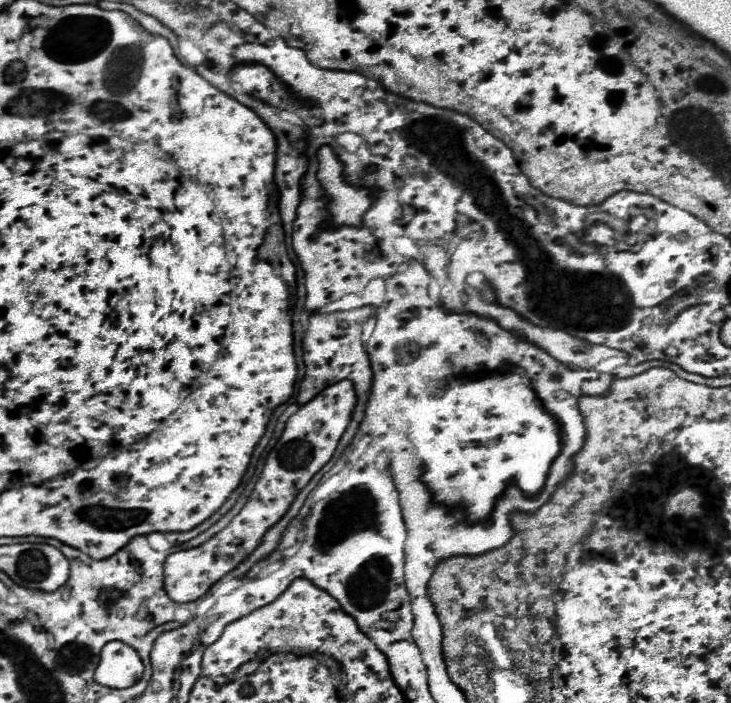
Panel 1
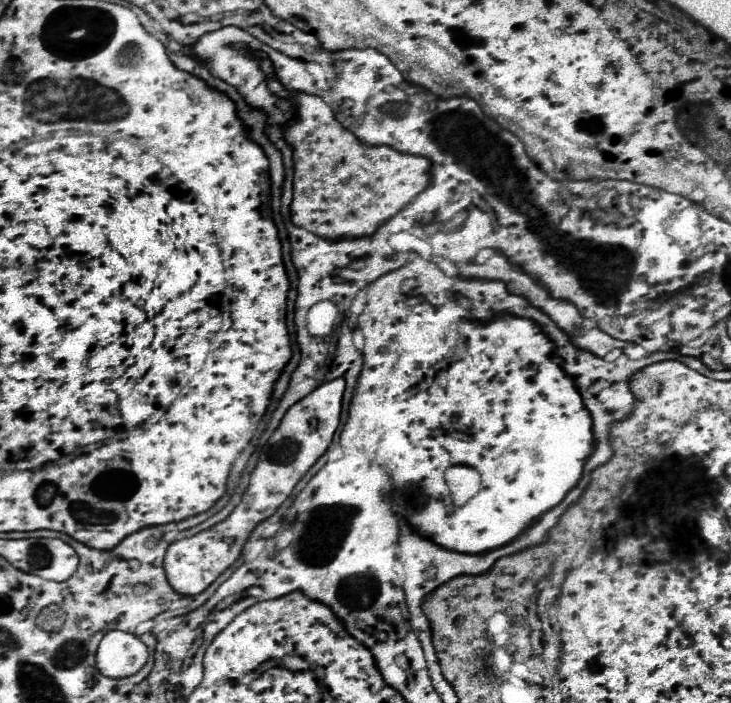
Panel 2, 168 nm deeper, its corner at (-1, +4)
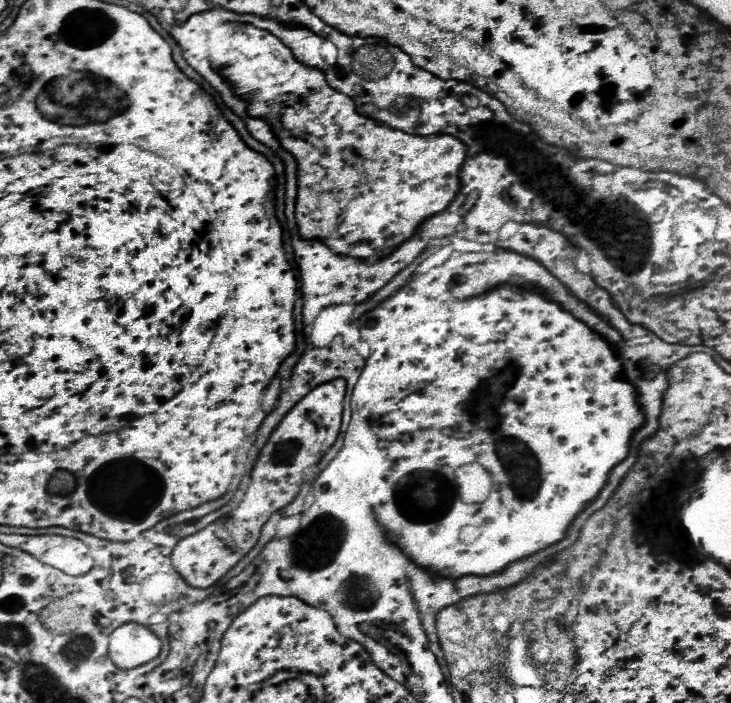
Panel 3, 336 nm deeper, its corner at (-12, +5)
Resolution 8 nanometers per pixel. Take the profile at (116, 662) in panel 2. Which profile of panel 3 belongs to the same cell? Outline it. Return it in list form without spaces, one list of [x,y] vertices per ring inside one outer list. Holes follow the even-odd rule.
[[[122,624],[110,634],[108,658],[118,668],[136,668],[160,654],[160,640],[142,624]]]

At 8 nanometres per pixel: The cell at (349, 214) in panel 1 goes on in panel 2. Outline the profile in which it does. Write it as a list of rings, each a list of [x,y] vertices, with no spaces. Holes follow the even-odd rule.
[[[247,51],[247,57],[259,61],[269,91],[295,105],[295,115],[283,129],[285,141],[293,147],[295,161],[291,203],[293,225],[305,227],[329,241],[371,237],[431,183],[431,161],[427,157],[401,153],[389,145],[373,147],[361,143],[335,119],[333,109],[321,97],[283,87],[275,77],[275,67],[267,53]]]

